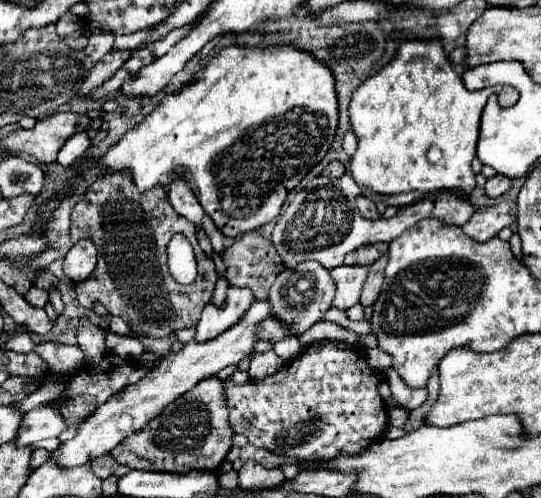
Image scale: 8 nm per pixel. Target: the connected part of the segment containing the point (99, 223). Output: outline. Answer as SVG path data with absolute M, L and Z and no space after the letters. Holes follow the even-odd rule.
M127 169L99 177L71 211L71 241L77 243L79 239L91 239L99 255L95 271L75 283L77 301L83 307L99 301L111 315L123 317L131 331L143 337L167 337L177 329L197 325L203 305L213 297L217 271L197 243L197 227L187 223L183 215L175 215L163 185L141 193ZM175 233L183 233L191 241L199 265L199 277L187 287L177 285L167 271L165 247Z

